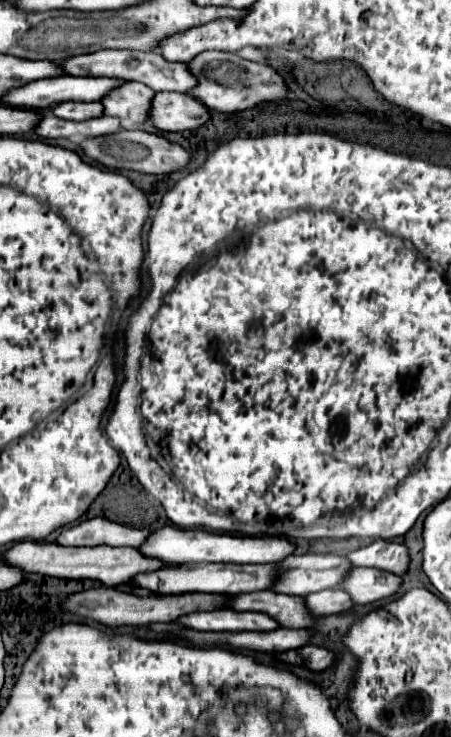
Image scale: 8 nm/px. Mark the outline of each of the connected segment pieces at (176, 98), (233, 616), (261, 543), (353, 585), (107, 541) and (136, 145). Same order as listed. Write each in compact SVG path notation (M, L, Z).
M156 93L150 123L160 131L198 129L210 121L210 109L188 93Z
M210 611L210 613L190 613L178 619L182 625L196 631L272 631L278 629L278 623L266 613L250 611Z
M162 527L148 537L148 541L140 547L140 553L146 557L156 557L170 565L194 565L194 563L276 563L292 555L296 545L292 541L280 537L246 537L246 535L226 535L226 533L210 533L202 529L176 529Z
M356 567L344 579L340 589L348 591L356 605L368 605L368 603L392 597L400 589L400 585L402 585L400 575L378 571L374 567L372 569Z
M88 519L74 527L64 527L58 543L74 547L96 547L96 545L114 545L114 547L136 547L150 535L148 529L126 527L108 519Z
M122 129L120 133L116 133L116 137L84 139L80 145L90 159L106 165L108 169L134 169L134 171L148 173L148 175L170 175L174 171L184 169L190 161L190 153L182 145L172 143L172 141L164 139L162 135L148 133L148 131Z

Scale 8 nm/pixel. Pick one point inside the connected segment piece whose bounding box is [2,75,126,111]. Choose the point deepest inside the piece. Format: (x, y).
(45, 93)

